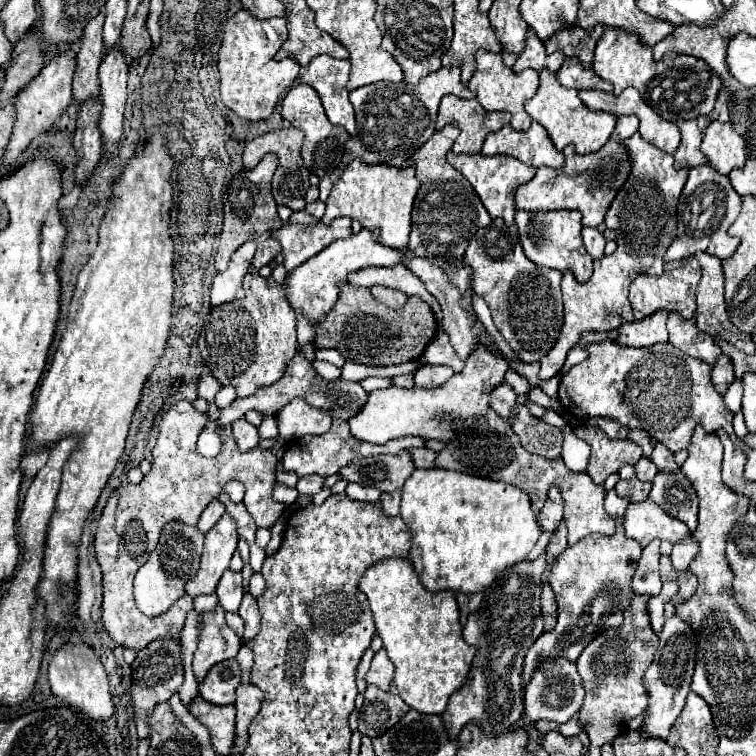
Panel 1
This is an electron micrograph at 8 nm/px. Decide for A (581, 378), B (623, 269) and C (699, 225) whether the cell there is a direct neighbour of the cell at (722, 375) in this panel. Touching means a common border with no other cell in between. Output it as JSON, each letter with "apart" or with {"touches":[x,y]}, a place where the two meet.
{"A":{"touches":[713,384]},"B":"apart","C":"apart"}

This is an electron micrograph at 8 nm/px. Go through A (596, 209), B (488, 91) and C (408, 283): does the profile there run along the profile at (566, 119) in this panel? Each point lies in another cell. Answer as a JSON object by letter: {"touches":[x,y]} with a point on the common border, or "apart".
{"A":{"touches":[594,151]},"B":{"touches":[531,97]},"C":"apart"}

